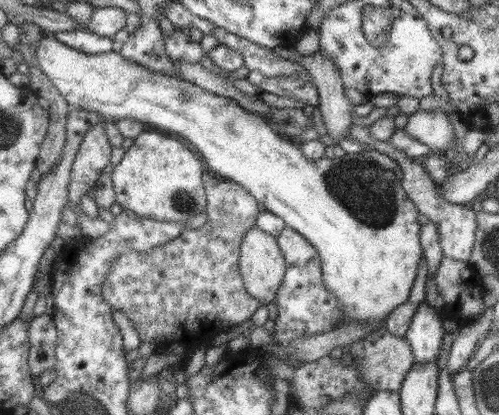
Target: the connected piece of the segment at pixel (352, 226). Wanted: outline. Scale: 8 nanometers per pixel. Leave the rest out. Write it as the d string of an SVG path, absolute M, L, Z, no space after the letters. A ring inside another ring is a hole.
M44 32L44 34L45 36L42 36L36 44L34 59L38 67L42 70L42 73L52 82L52 85L58 90L58 93L62 94L62 98L64 98L64 101L68 103L68 105L71 105L72 108L93 111L99 115L100 120L117 122L120 119L130 118L140 123L148 123L148 125L152 125L152 127L159 129L160 132L178 137L187 143L202 159L204 159L204 163L206 163L212 175L216 174L216 176L220 176L220 178L224 180L229 180L234 182L234 184L240 185L250 196L254 197L256 202L262 203L264 208L266 208L265 211L280 217L286 226L291 227L293 231L302 235L302 237L314 247L314 251L318 253L323 284L330 293L334 294L336 301L338 301L338 307L340 307L340 311L342 311L342 317L346 323L364 321L364 323L370 325L370 328L376 330L383 326L384 319L388 317L388 313L390 313L394 307L398 307L398 305L407 302L408 292L410 291L414 277L416 277L418 262L423 258L418 237L420 223L418 223L418 219L416 219L418 217L418 211L406 198L406 193L402 191L400 182L394 179L394 172L386 171L386 169L379 169L372 161L368 161L367 148L366 153L362 153L362 157L360 157L359 152L345 153L342 157L334 157L332 159L327 159L324 156L318 159L304 157L300 149L300 144L296 140L275 132L275 130L268 125L265 118L261 115L246 111L234 100L208 93L200 89L197 85L188 83L178 77L148 69L142 64L134 63L122 57L118 52L110 50L90 55L64 45L64 43L58 41L53 34L48 32Z

